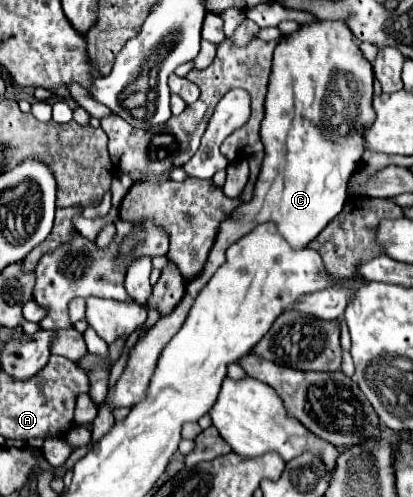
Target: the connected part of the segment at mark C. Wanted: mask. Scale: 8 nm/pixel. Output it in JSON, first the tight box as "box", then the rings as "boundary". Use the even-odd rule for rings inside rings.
{"box":[105,19,375,411],"boundary":[[[315,19],[313,23],[301,23],[295,33],[283,35],[279,39],[279,45],[275,47],[273,71],[271,71],[269,91],[267,91],[267,101],[265,101],[265,117],[261,121],[261,141],[265,145],[265,159],[263,159],[263,167],[253,189],[253,197],[249,203],[241,203],[241,207],[237,207],[219,225],[215,243],[209,251],[203,271],[193,281],[187,283],[185,295],[177,303],[177,307],[169,315],[159,319],[129,351],[129,359],[123,369],[123,375],[119,377],[115,387],[109,389],[107,399],[105,399],[111,405],[111,411],[119,407],[131,409],[139,401],[145,399],[147,387],[149,387],[149,381],[151,381],[151,375],[155,371],[161,351],[171,341],[171,337],[181,329],[195,297],[199,295],[199,289],[207,285],[207,281],[225,261],[225,251],[229,245],[233,245],[239,237],[251,233],[261,223],[275,223],[281,235],[285,237],[285,241],[293,249],[299,251],[299,249],[305,249],[335,215],[339,215],[339,211],[343,209],[349,197],[347,195],[349,177],[355,173],[355,167],[359,165],[359,159],[363,153],[363,127],[375,119],[371,99],[373,99],[373,67],[363,55],[363,51],[359,49],[357,39],[351,35],[347,21]]]}

